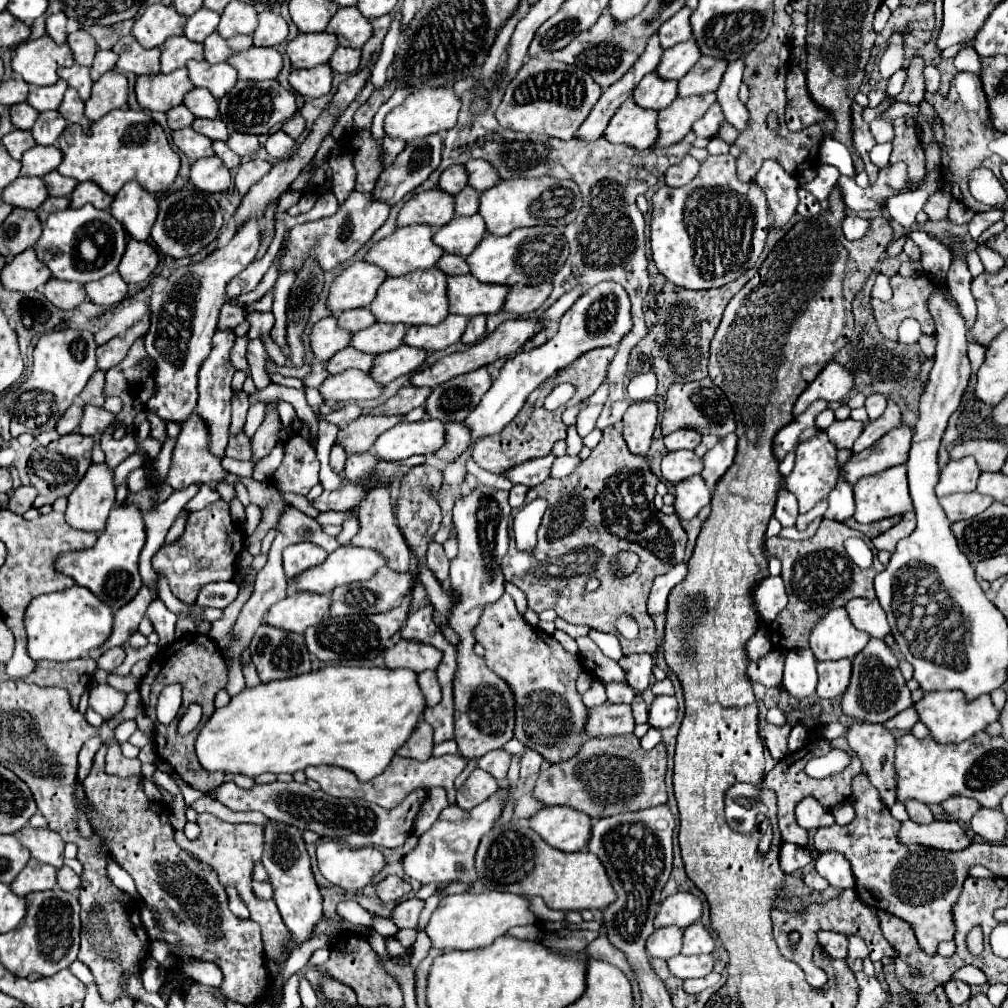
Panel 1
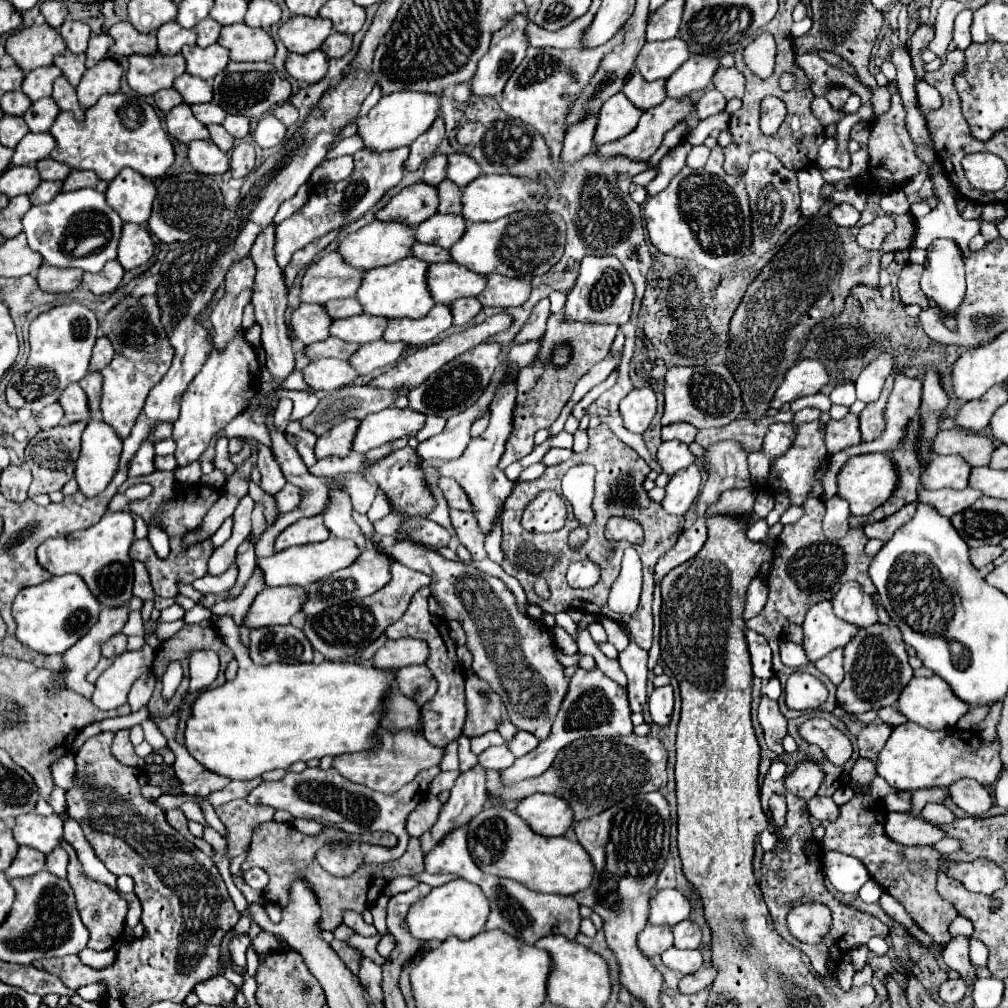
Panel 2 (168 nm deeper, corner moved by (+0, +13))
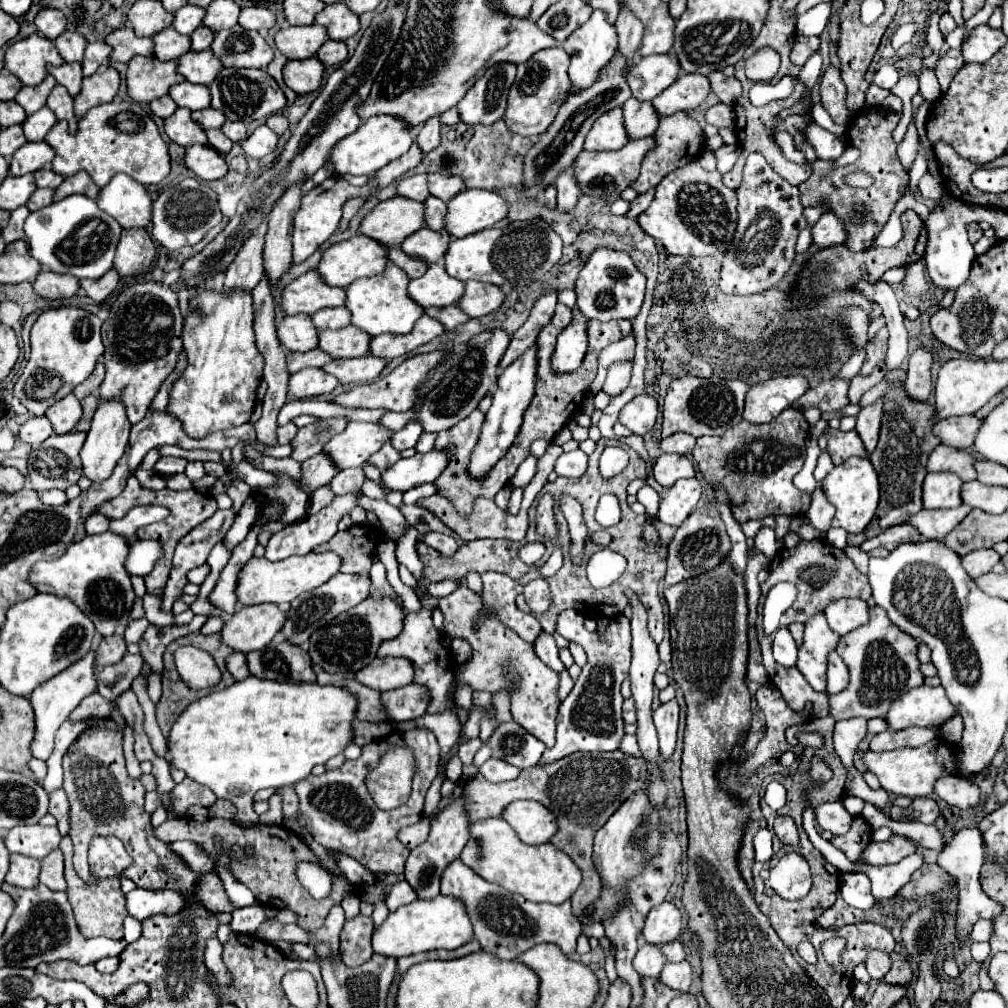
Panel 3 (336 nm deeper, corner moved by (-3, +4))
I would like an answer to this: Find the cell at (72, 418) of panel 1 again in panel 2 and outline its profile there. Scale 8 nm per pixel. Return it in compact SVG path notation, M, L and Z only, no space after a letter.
M54 402L54 404L46 406L46 408L36 416L36 422L38 422L38 426L40 426L42 430L48 430L48 428L58 426L58 424L62 422L62 418L64 418L64 410L62 410L62 406L60 406L58 402Z

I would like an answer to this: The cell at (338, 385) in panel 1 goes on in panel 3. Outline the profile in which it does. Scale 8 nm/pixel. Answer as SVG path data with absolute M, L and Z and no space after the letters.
M303 369L295 375L291 375L291 379L289 379L289 391L299 399L327 395L327 393L333 393L337 387L339 387L337 377L333 377L321 369Z

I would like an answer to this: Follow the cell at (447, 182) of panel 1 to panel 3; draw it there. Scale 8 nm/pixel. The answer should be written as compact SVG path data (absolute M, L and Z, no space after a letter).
M421 173L421 175L413 175L413 177L403 179L399 183L399 187L397 187L397 193L403 195L403 197L409 197L409 199L415 199L415 201L425 201L429 197L427 173Z

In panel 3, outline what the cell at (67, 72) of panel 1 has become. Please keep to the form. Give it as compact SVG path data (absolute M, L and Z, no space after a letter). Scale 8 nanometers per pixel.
M63 63L59 67L49 67L49 73L57 79L59 85L67 87L71 97L75 97L81 91L81 81L83 81L81 63Z

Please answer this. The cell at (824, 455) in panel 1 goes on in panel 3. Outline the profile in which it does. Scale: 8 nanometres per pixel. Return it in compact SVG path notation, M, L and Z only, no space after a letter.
M787 409L767 425L741 421L721 437L699 437L693 449L693 459L707 483L721 483L725 487L737 521L778 515L795 517L805 513L811 503L811 495L793 485L793 477L803 467L807 435L809 423L803 413Z

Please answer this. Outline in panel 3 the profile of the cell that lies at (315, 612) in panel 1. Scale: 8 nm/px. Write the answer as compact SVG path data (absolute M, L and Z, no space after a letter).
M251 605L239 609L229 619L221 631L221 637L231 649L249 653L253 649L265 647L281 631L285 621L287 611L283 611L279 605Z

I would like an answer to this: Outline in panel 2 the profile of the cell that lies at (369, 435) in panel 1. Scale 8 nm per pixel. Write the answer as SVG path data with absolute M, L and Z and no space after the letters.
M344 420L342 424L330 428L326 434L322 434L314 446L314 456L318 460L328 456L348 456L352 448L352 440L356 434L358 420Z

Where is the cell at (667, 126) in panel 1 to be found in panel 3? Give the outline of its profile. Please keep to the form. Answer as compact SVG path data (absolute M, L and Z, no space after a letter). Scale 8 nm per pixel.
M643 137L643 139L631 139L623 149L617 151L581 151L575 159L575 173L577 173L577 181L581 185L583 193L589 195L617 195L623 193L631 183L635 183L635 179L639 177L639 169L641 163L645 159L645 155L653 149L655 137Z

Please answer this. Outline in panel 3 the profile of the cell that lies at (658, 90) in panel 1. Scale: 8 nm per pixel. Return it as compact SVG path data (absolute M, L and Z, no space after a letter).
M631 97L623 105L623 113L625 113L625 127L629 133L629 139L649 137L655 133L655 129L659 125L659 115L653 109L651 101L641 103L635 97Z

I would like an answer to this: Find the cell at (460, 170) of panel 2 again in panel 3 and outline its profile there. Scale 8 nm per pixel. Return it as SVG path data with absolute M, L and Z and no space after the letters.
M439 173L429 175L431 195L435 195L443 201L451 201L461 189L465 189L465 181L457 175L439 175Z

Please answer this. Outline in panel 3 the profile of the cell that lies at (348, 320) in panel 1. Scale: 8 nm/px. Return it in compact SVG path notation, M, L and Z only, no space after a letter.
M335 307L335 309L321 309L313 317L313 325L323 331L323 329L343 329L351 323L351 313L345 307Z

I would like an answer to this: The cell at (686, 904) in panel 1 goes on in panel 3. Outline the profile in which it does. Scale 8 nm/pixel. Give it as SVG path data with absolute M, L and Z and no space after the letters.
M663 901L661 905L657 905L649 911L649 915L645 919L643 937L647 943L663 945L663 943L669 943L679 937L681 925L683 925L681 911L671 901Z

